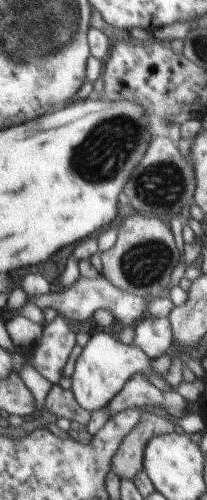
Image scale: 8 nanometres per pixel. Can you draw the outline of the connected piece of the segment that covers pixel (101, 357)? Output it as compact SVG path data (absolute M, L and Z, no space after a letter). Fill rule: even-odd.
M107 332L90 336L78 357L72 376L72 391L79 406L86 411L101 410L108 406L113 397L125 386L135 373L143 373L149 382L163 391L173 389L169 383L152 369L151 358L137 345L125 345Z

